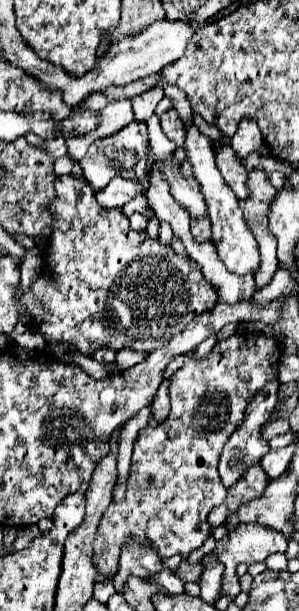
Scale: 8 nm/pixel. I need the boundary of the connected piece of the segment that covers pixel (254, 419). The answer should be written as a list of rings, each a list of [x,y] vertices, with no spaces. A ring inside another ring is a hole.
[[[271,380],[253,396],[253,400],[249,402],[249,406],[245,410],[245,420],[243,420],[241,428],[237,428],[235,434],[225,444],[221,462],[219,462],[219,476],[221,476],[221,482],[225,488],[231,488],[241,478],[243,470],[247,470],[253,464],[259,464],[259,460],[269,452],[269,444],[261,436],[261,426],[263,426],[263,422],[267,422],[267,414],[269,414],[267,410],[271,410],[269,406],[273,406],[277,400],[277,388],[279,388],[279,382]]]

